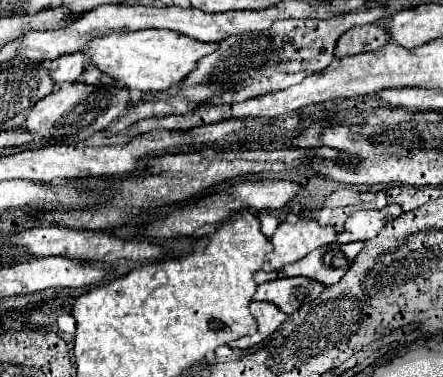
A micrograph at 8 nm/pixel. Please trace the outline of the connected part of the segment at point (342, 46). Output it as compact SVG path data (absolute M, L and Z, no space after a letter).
M378 22L378 24L368 24L368 26L356 26L338 38L336 56L344 58L344 56L360 54L360 52L372 52L372 50L382 48L388 42L390 42L390 34L384 24Z

